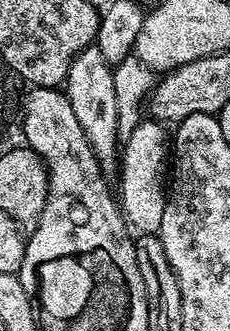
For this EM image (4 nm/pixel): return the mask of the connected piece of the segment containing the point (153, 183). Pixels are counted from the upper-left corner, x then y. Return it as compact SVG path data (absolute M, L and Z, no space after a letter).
M140 121L121 148L121 169L118 171L117 201L124 219L132 231L139 234L158 234L161 216L165 212L169 189L169 130L164 123Z

